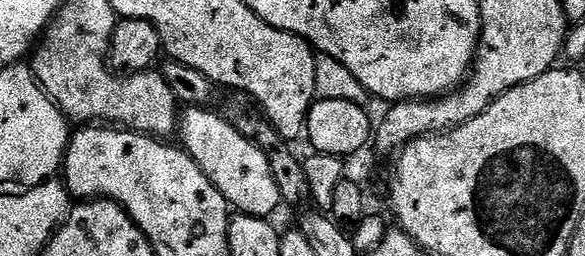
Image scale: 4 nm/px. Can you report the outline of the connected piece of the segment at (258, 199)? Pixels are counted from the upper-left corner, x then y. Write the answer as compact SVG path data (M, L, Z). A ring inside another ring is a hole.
M190 106L180 116L180 136L182 132L181 147L204 170L204 174L224 194L231 209L237 210L243 216L273 217L278 207L283 207L284 201L280 187L272 176L272 166L269 158L261 149L237 132L222 114L217 111L209 112L206 106Z

